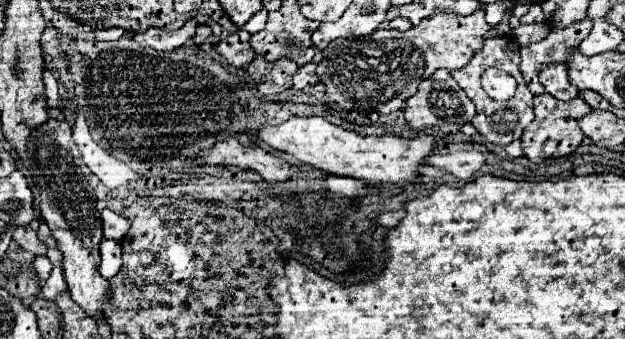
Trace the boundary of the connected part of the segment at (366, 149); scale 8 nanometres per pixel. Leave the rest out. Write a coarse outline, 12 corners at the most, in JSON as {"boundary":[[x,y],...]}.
{"boundary":[[322,117],[258,135],[332,175],[416,183],[432,135],[362,137]]}

